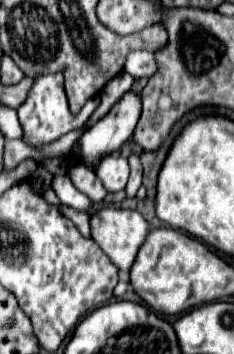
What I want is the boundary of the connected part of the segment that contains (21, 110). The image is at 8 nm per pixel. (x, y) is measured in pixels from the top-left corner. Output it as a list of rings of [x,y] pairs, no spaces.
[[[49,74],[49,76],[39,76],[33,84],[33,90],[29,92],[29,98],[17,108],[19,114],[19,122],[25,130],[25,140],[33,146],[41,146],[41,144],[49,144],[57,138],[61,138],[63,134],[79,128],[77,116],[71,114],[69,104],[67,104],[67,96],[63,90],[63,74]]]

